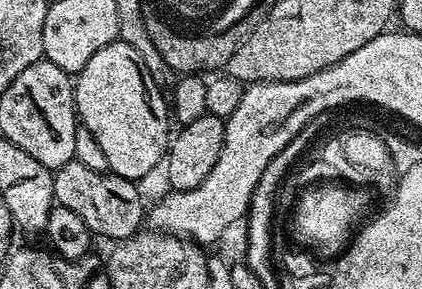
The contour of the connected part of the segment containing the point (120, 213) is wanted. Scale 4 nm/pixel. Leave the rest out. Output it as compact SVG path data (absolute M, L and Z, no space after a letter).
M77 160L64 163L64 167L53 170L53 175L55 202L68 207L76 215L80 215L80 219L84 219L84 223L88 223L91 234L98 236L99 233L102 237L111 237L111 242L117 243L143 228L144 205L142 209L142 193L138 190L139 186L127 177L121 177L111 172L94 171Z

